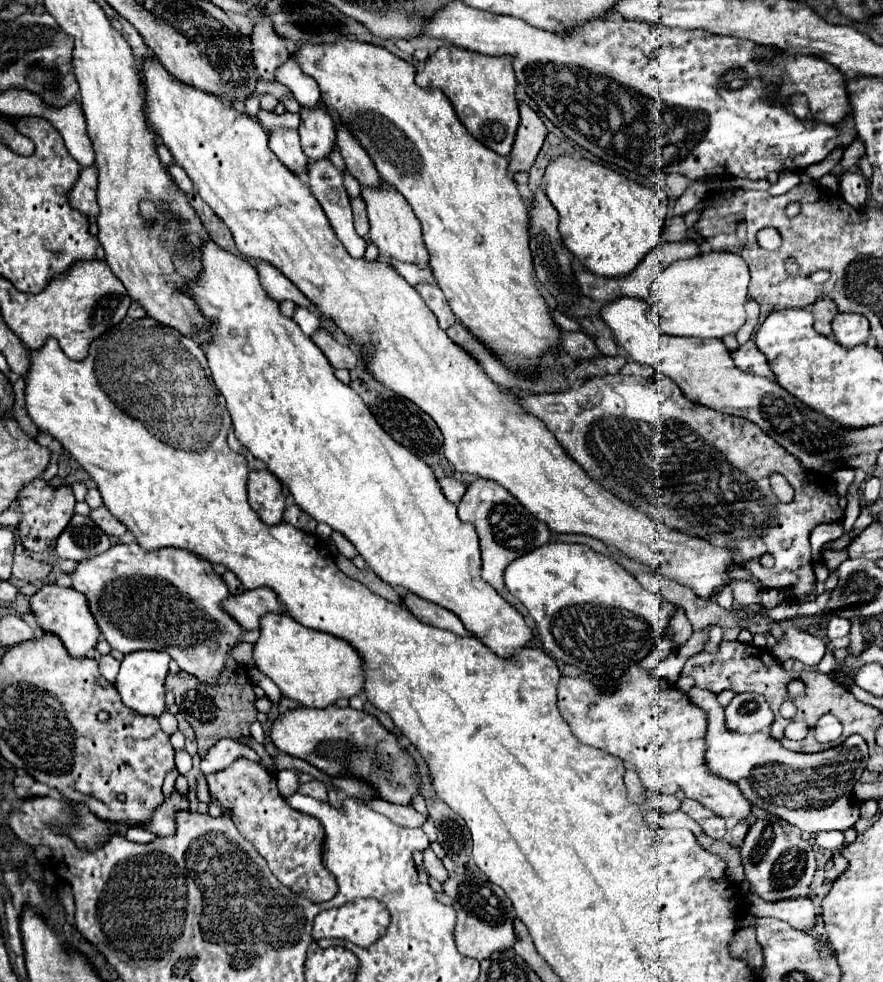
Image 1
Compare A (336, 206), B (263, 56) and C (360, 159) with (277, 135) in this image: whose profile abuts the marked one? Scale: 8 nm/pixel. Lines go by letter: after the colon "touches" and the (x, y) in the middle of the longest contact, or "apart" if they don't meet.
A: touches (306, 168)
B: apart
C: apart

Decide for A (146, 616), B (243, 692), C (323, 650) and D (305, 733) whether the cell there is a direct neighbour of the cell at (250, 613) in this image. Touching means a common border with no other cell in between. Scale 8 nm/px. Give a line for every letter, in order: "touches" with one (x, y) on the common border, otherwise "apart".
A: touches (230, 615)
B: apart
C: touches (267, 613)
D: apart

